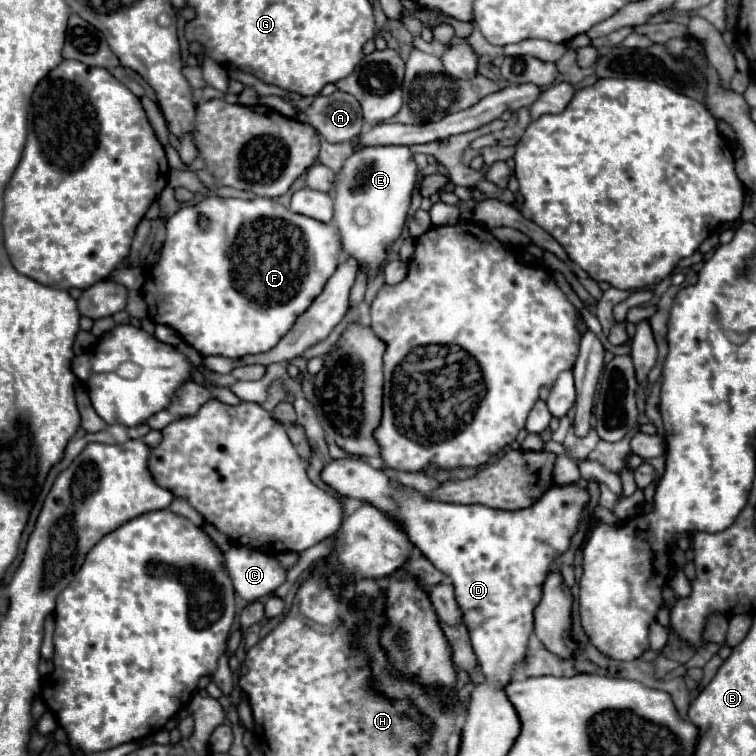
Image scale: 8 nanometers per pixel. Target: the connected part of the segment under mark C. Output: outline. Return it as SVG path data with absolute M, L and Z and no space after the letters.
M237 545L225 551L223 557L235 593L245 601L263 599L285 581L285 569L279 561L261 551Z

